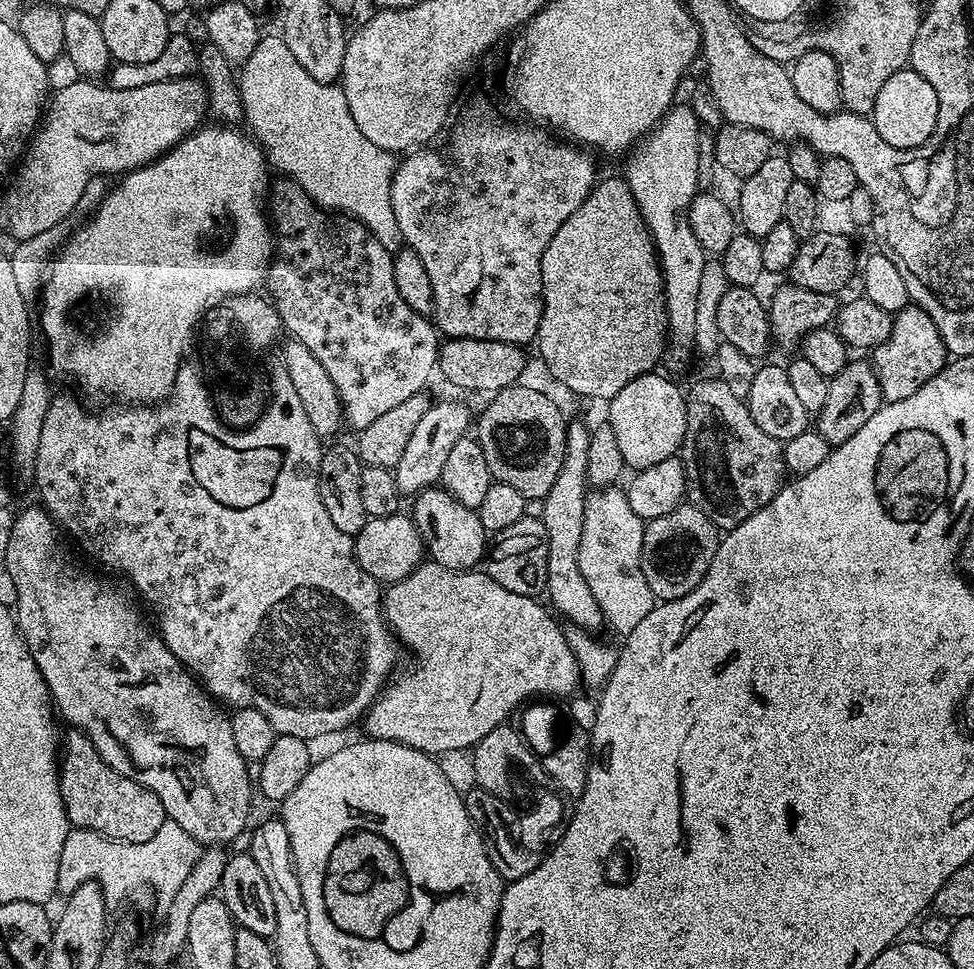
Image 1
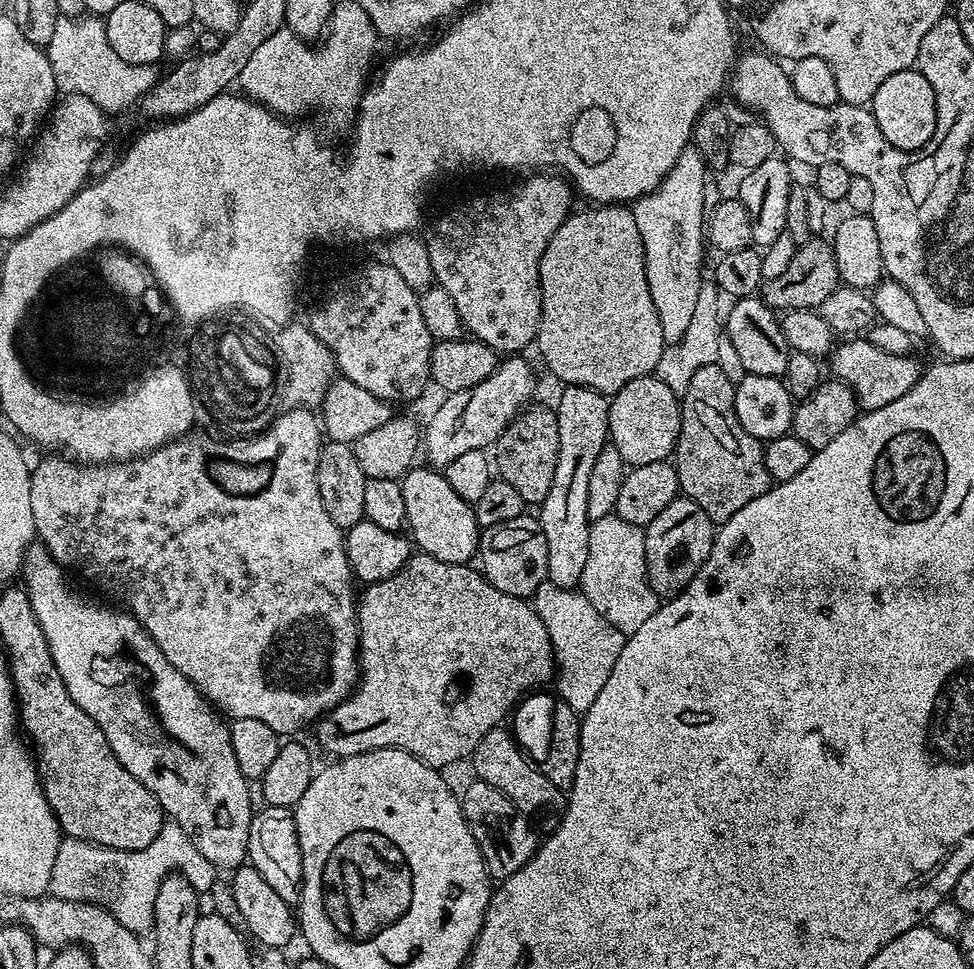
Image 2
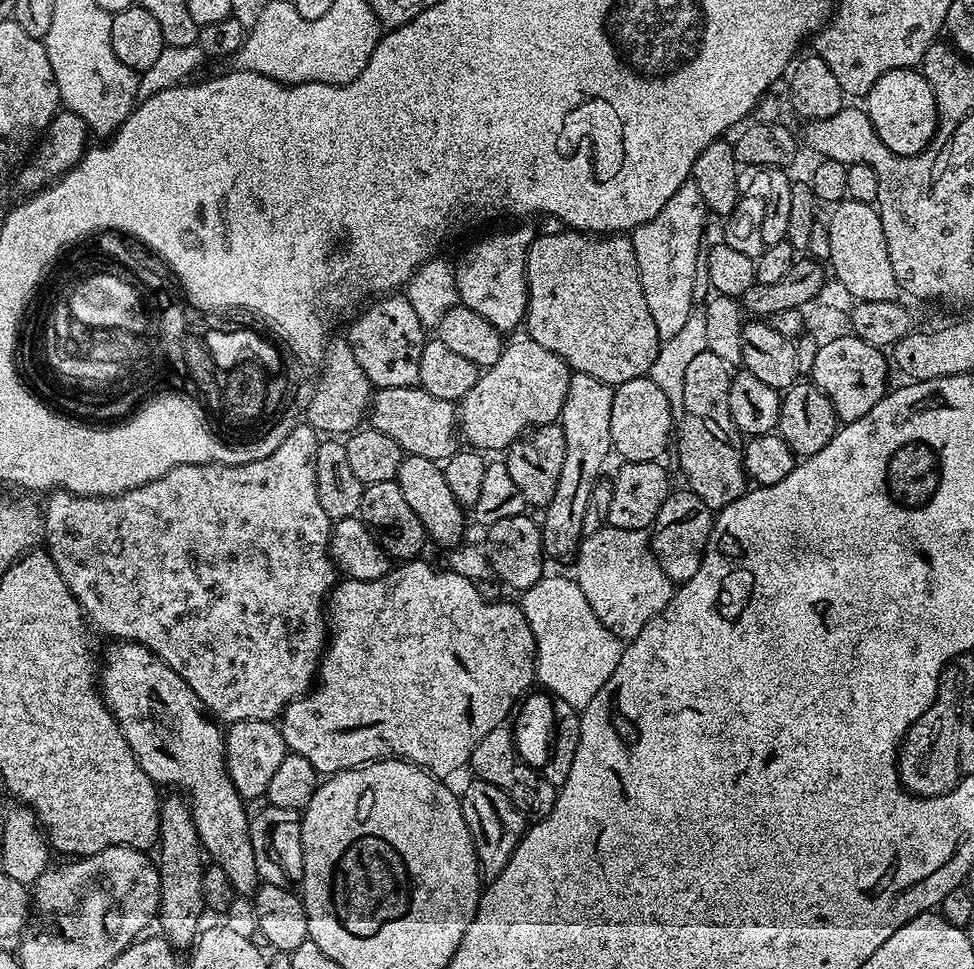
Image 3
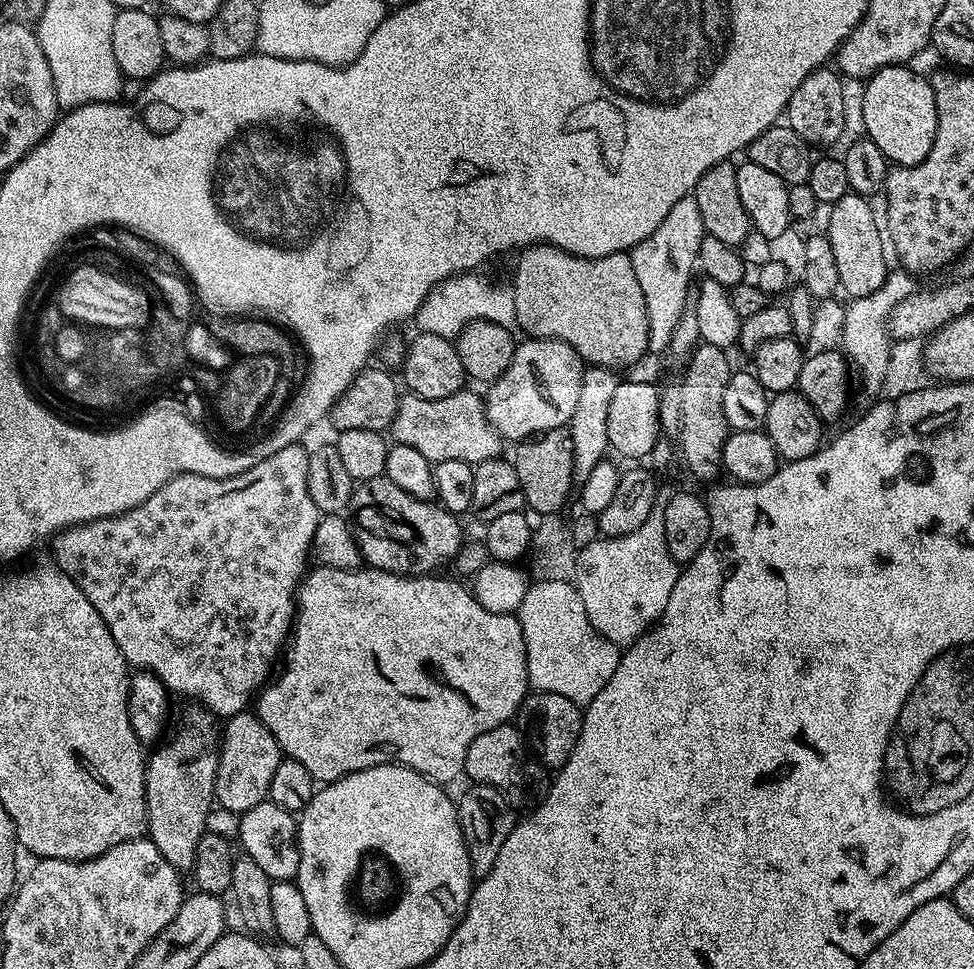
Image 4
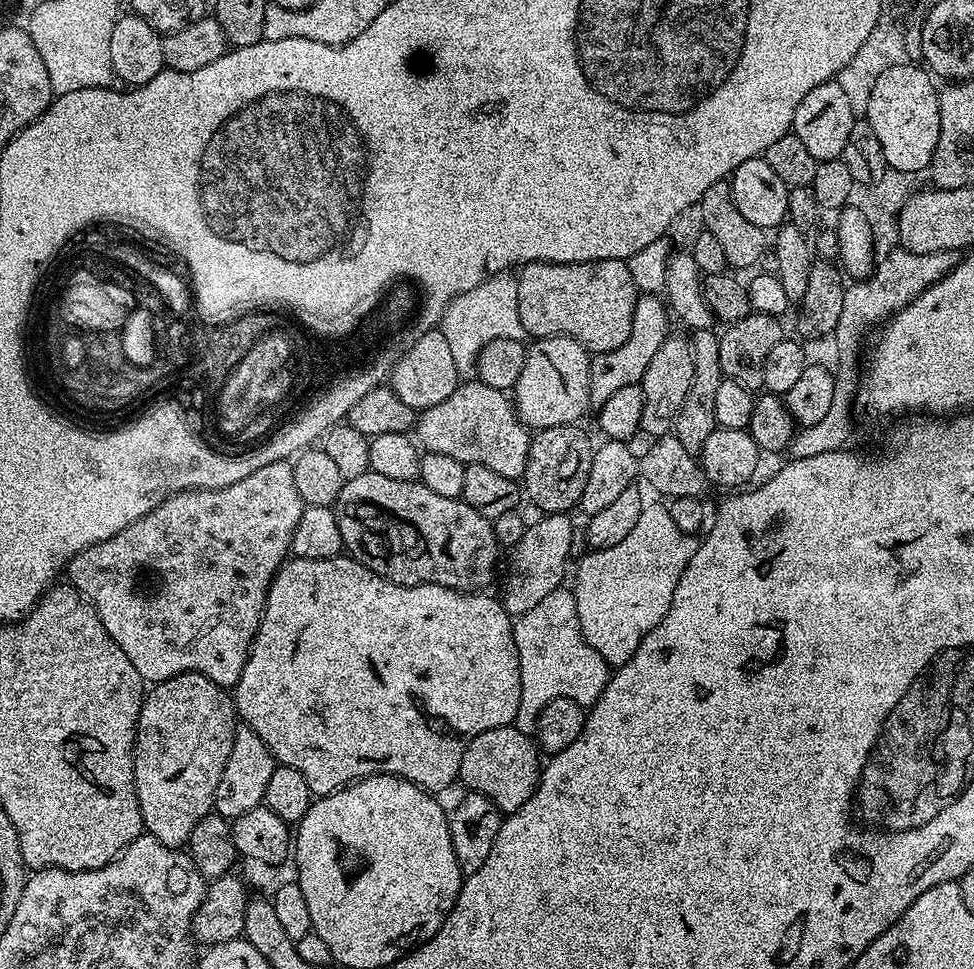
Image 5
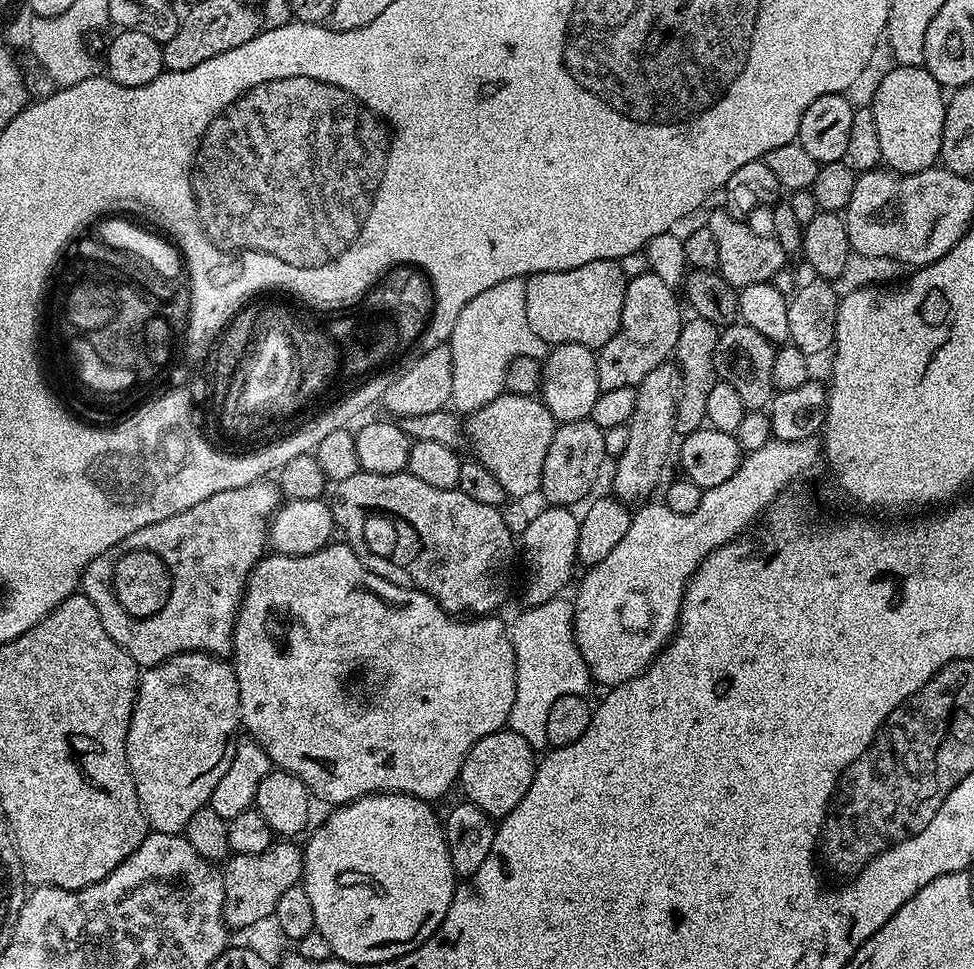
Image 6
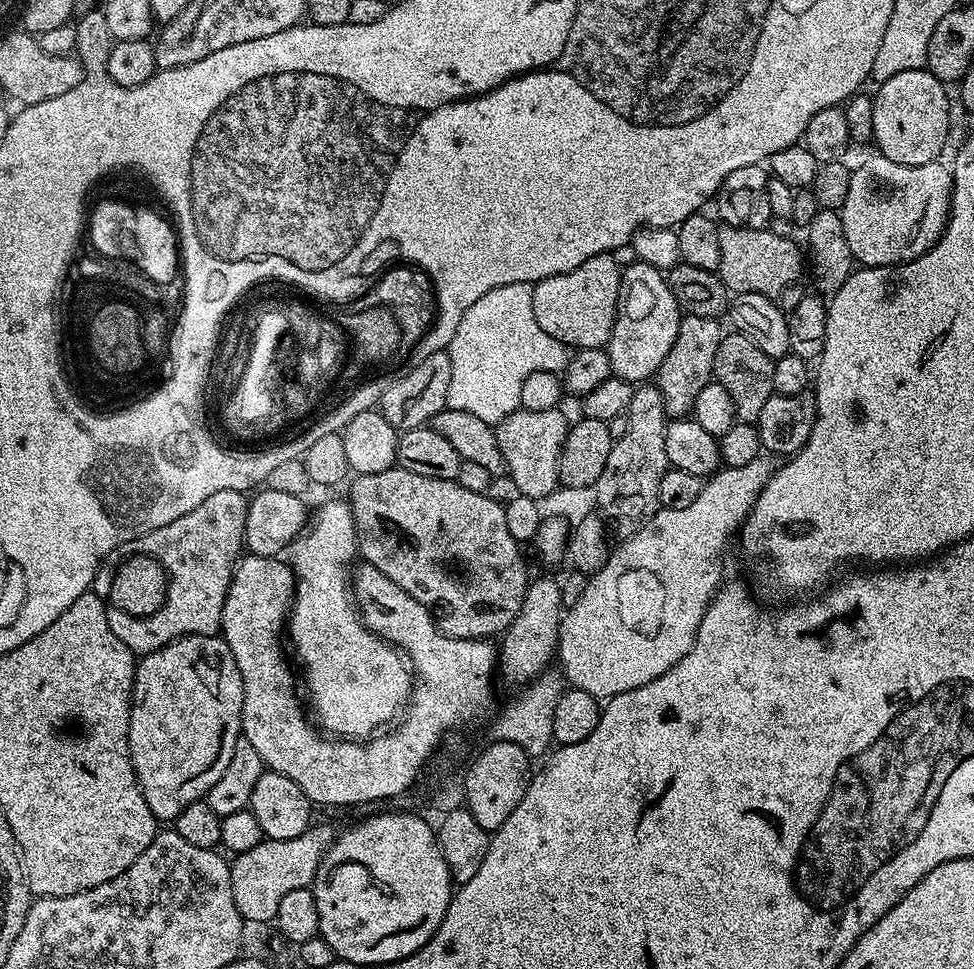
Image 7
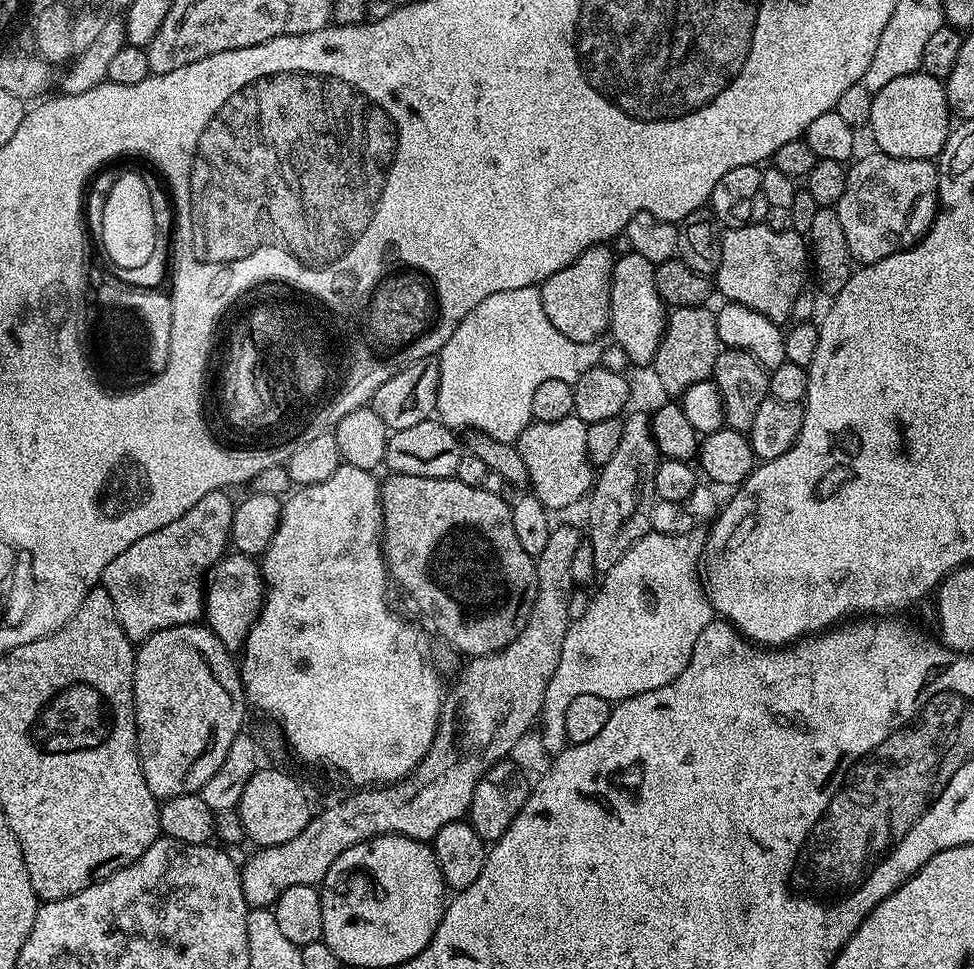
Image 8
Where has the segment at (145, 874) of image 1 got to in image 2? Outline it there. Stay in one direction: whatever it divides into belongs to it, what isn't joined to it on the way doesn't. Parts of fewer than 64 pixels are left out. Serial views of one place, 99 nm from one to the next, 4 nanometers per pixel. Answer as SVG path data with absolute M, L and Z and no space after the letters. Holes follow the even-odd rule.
M165 821L162 830L157 838L140 851L119 851L117 848L106 848L98 844L86 842L84 839L74 839L63 837L59 844L57 857L54 858L53 869L50 870L50 886L47 893L54 897L68 901L78 901L88 899L100 904L106 903L107 908L116 917L122 926L137 934L144 934L144 931L153 929L154 902L157 900L158 888L169 875L177 872L184 876L194 886L196 892L201 894L209 893L218 882L219 869L212 862L203 857L202 852L194 846L192 840L186 835L177 823ZM109 886L107 892L104 889ZM108 898L108 901L106 901Z

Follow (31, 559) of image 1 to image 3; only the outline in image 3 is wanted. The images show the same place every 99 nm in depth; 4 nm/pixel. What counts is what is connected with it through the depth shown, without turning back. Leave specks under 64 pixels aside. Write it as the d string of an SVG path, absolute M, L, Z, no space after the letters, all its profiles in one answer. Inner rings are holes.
M112 642L108 648L108 653L104 656L104 664L102 660L102 667L98 672L98 688L104 698L104 705L112 711L112 717L118 722L118 726L122 730L122 734L126 738L126 742L130 746L130 750L134 750L136 760L142 766L142 770L146 770L146 774L158 786L169 784L169 789L180 790L176 788L185 788L188 791L186 795L186 803L192 814L192 821L196 827L196 833L200 839L203 851L208 852L211 863L222 866L222 870L226 870L226 878L230 878L232 889L241 897L251 897L256 889L260 887L262 881L258 875L258 862L254 862L254 846L250 842L250 830L248 825L250 823L250 812L247 812L246 801L240 797L238 790L234 790L234 782L230 782L228 771L226 770L226 762L224 761L224 732L221 725L207 711L203 702L194 694L194 690L190 690L190 686L186 686L186 682L178 674L174 674L174 670L170 670L170 666L166 666L166 662L162 662L156 655L150 651L146 646L141 644L134 644L131 642Z

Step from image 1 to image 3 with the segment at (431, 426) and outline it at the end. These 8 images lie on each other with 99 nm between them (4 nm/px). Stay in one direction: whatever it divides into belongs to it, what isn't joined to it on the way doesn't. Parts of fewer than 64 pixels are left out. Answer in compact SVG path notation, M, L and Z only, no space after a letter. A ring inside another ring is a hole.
M509 339L498 362L481 371L478 382L458 402L458 432L464 435L465 445L476 450L507 450L525 432L559 421L568 389L568 363L546 346L523 339Z

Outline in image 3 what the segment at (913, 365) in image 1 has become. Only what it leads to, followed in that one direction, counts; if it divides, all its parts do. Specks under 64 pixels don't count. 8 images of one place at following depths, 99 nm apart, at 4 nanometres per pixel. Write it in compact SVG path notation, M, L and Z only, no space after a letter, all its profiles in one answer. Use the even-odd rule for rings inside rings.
M849 334L826 342L818 350L818 358L814 358L814 366L810 373L811 383L817 390L826 394L836 411L836 419L841 425L858 422L862 414L870 414L874 406L886 395L884 383L888 380L888 364L884 361L885 353L879 347L864 341L858 335Z

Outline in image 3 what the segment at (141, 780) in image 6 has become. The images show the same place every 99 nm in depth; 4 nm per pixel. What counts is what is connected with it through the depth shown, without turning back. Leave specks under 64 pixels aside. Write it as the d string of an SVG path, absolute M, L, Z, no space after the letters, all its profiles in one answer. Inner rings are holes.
M168 794L172 796L164 796L160 802L160 839L158 841L158 849L160 848L160 856L158 855L158 867L160 869L160 911L158 913L159 931L165 940L177 950L191 949L196 943L196 937L202 931L202 923L200 919L206 913L206 905L204 903L204 895L202 894L202 874L204 873L205 861L200 861L202 857L202 845L196 827L192 821L191 811L183 799L180 800L179 795Z

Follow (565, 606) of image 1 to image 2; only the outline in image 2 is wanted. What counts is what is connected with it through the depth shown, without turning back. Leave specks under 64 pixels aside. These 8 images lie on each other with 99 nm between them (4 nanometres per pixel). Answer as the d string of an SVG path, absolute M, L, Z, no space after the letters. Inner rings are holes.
M569 384L563 389L564 393L560 396L560 405L555 405L554 411L558 418L558 466L554 466L554 482L550 482L550 494L546 494L546 498L538 505L538 519L542 526L542 534L546 534L546 554L548 555L548 579L554 586L575 589L579 585L582 578L582 570L586 570L586 558L590 558L590 521L586 514L586 489L590 487L590 470L594 467L598 454L602 452L604 447L609 443L608 434L608 402L609 397L590 390L586 386L578 386L577 384Z

